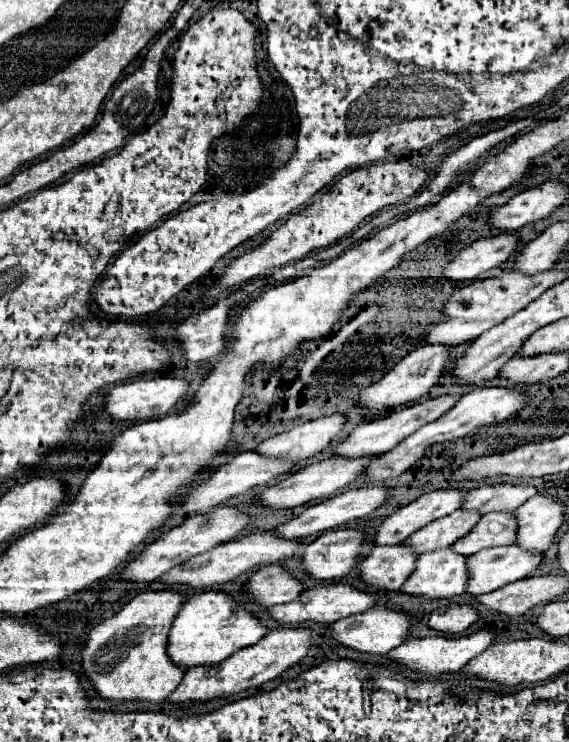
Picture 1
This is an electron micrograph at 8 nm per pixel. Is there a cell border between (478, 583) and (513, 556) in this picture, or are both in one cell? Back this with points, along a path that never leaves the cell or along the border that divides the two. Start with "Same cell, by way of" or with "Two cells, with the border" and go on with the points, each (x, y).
Same cell, by way of (493, 565)

